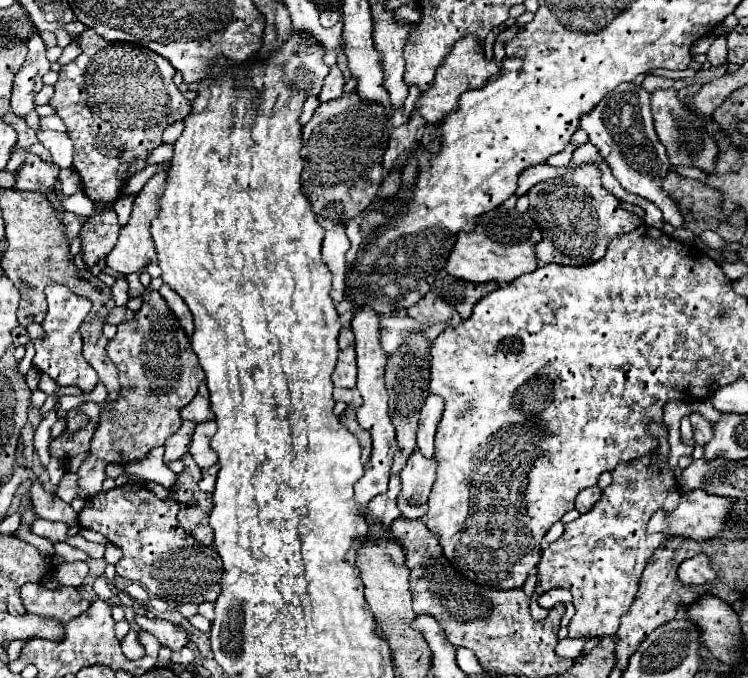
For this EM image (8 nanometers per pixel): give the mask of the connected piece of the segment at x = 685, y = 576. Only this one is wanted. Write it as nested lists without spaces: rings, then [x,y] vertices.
[[[699,553],[691,559],[685,559],[679,569],[677,569],[677,577],[683,585],[705,585],[717,579],[717,573],[711,565],[711,557],[705,553]]]

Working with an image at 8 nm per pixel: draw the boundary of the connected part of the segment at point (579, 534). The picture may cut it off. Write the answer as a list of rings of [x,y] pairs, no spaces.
[[[653,451],[641,459],[617,465],[617,469],[613,471],[613,483],[603,489],[603,495],[593,505],[593,509],[567,523],[565,533],[555,543],[543,549],[541,561],[537,565],[537,593],[545,593],[555,587],[565,587],[571,591],[575,615],[569,623],[569,637],[605,637],[617,633],[619,617],[629,611],[643,569],[651,561],[653,553],[671,537],[665,533],[647,533],[647,523],[655,511],[671,513],[677,507],[677,501],[681,501],[681,491],[677,489],[675,475],[667,467],[667,461],[657,459],[657,451]]]

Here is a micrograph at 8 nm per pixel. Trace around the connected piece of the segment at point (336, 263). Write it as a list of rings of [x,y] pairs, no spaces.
[[[317,217],[317,219],[325,229],[321,257],[333,275],[331,299],[335,305],[339,305],[345,299],[345,273],[347,273],[345,253],[349,251],[349,239],[345,235],[345,227],[337,223],[333,217]]]

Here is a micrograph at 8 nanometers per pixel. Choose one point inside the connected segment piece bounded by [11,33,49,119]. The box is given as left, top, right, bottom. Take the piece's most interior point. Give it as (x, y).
(28, 82)

